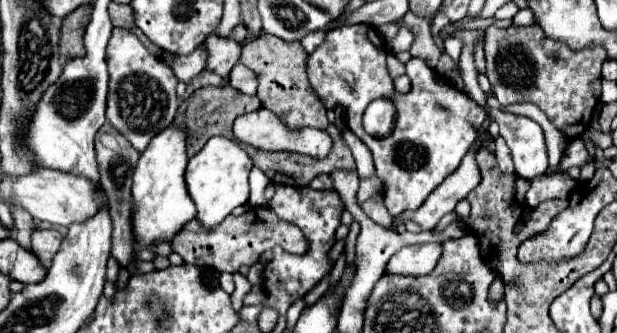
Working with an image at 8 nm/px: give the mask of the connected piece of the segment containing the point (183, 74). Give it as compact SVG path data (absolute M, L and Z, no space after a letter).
M199 46L199 50L195 50L195 54L191 54L191 56L177 56L175 60L165 58L165 62L173 68L175 76L181 82L189 84L205 68L205 50L203 50L203 46Z

